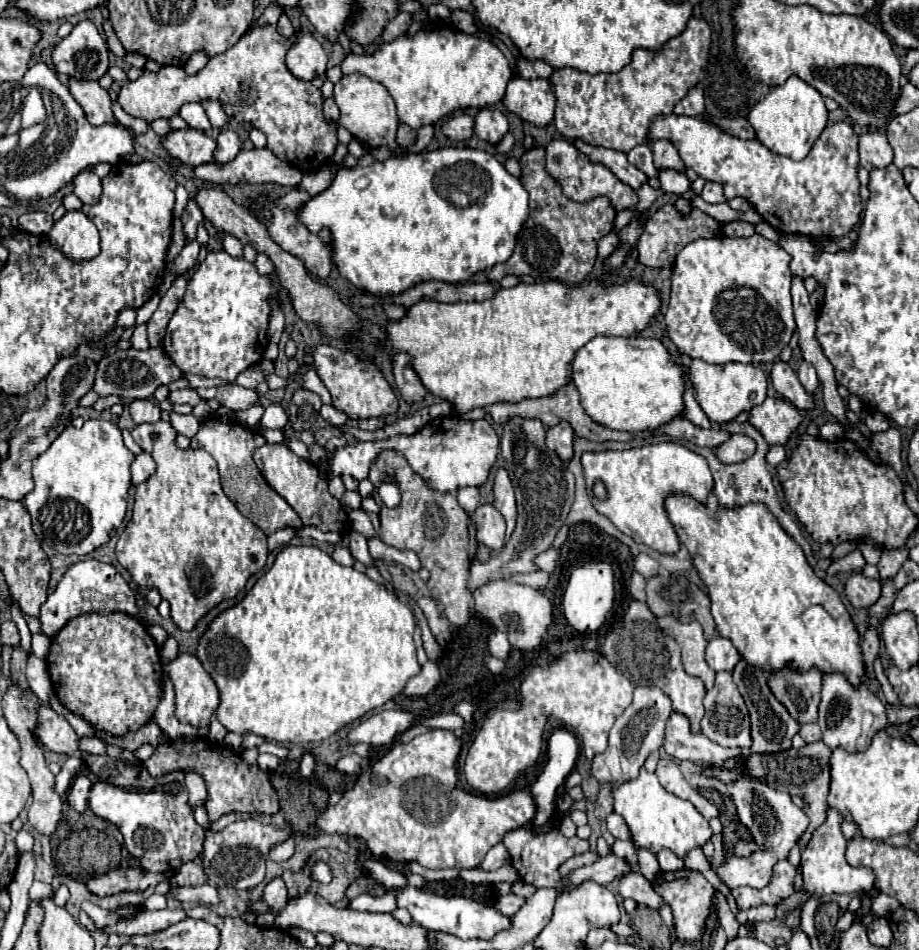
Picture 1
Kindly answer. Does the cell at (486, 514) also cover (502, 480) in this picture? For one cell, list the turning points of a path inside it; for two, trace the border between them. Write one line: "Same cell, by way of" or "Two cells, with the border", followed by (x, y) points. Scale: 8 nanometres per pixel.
Two cells, with the border (491, 501), (493, 505), (502, 513), (502, 516), (504, 516), (505, 518), (507, 526), (505, 531), (506, 543)

